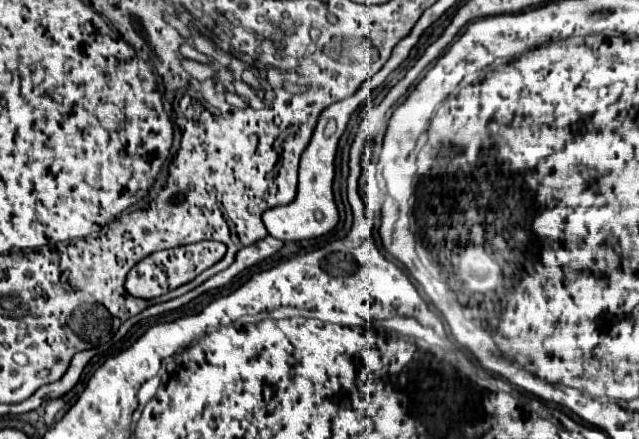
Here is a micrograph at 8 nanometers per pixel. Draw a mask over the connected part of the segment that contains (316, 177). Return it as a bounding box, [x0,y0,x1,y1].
[263,86,369,242]

